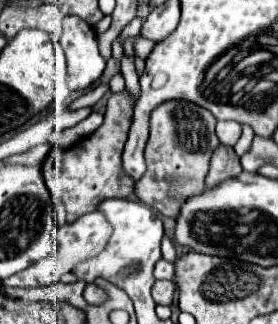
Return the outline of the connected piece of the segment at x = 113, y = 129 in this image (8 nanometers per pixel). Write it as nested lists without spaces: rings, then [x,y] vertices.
[[[127,91],[111,95],[103,125],[95,133],[77,141],[65,151],[63,175],[67,177],[67,185],[63,193],[63,203],[67,207],[67,223],[73,223],[81,215],[95,211],[97,205],[107,197],[125,197],[133,193],[135,183],[127,175],[123,175],[121,167],[121,151],[127,141],[131,113],[131,99]]]

